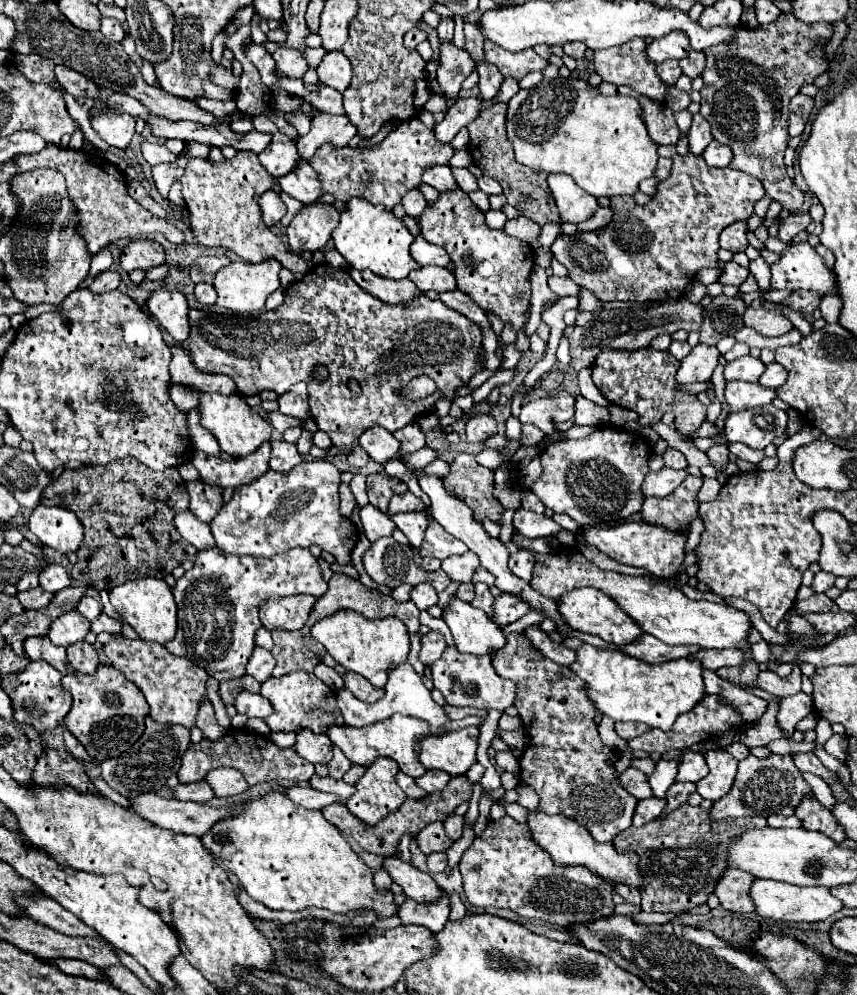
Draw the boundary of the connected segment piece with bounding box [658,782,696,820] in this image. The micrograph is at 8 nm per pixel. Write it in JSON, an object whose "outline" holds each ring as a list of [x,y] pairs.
{"outline":[[[674,782],[666,794],[666,808],[662,812],[662,816],[658,816],[658,820],[666,818],[670,812],[674,812],[676,808],[680,808],[680,804],[688,802],[688,796],[696,792],[696,784],[692,782]]]}

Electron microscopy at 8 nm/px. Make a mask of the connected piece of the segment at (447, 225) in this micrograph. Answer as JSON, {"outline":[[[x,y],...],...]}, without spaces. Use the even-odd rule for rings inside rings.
{"outline":[[[460,188],[454,192],[442,192],[436,202],[428,204],[418,218],[418,226],[420,234],[430,244],[442,246],[448,252],[454,264],[456,288],[466,292],[486,314],[496,314],[504,324],[510,324],[514,332],[520,332],[526,324],[532,296],[532,248],[518,238],[508,236],[504,230],[488,228],[484,212],[478,210],[470,196]]]}

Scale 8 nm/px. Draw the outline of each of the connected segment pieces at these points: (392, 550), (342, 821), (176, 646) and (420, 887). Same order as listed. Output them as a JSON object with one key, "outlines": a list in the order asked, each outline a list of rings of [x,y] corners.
{"outlines":[[[[392,536],[372,542],[364,554],[364,568],[376,584],[390,588],[400,584],[416,586],[420,582],[428,582],[436,588],[436,592],[442,592],[450,584],[450,576],[442,568],[436,572],[424,570],[414,562],[410,544],[400,544]]],[[[454,776],[450,780],[450,784],[444,788],[444,792],[436,792],[436,794],[430,794],[426,796],[426,800],[406,800],[402,804],[402,808],[390,816],[386,816],[386,820],[382,820],[380,824],[376,826],[366,826],[364,822],[360,822],[354,814],[350,814],[344,804],[330,804],[326,806],[326,810],[322,810],[324,814],[328,814],[328,820],[334,820],[334,824],[346,834],[346,836],[352,836],[364,850],[368,852],[374,852],[374,854],[380,854],[380,856],[390,856],[390,854],[396,854],[396,844],[398,840],[402,838],[404,832],[410,832],[410,834],[418,834],[426,824],[430,822],[436,822],[436,820],[444,820],[456,806],[460,806],[462,802],[468,802],[472,796],[472,784],[468,782],[466,776]]],[[[218,548],[200,550],[194,568],[172,588],[178,604],[178,632],[166,648],[174,656],[202,666],[216,680],[240,678],[246,674],[246,662],[254,650],[254,634],[262,626],[258,606],[270,596],[322,596],[326,588],[318,560],[308,548],[292,548],[272,558],[232,556]]],[[[396,856],[386,858],[384,868],[390,872],[392,880],[402,888],[406,898],[412,898],[416,902],[436,902],[438,896],[442,896],[442,892],[444,892],[432,880],[430,874],[414,868],[412,864],[398,860]]]]}

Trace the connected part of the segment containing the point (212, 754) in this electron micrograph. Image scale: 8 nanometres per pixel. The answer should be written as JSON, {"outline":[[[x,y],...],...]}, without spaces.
{"outline":[[[236,728],[236,730],[228,730],[226,736],[220,742],[208,742],[202,740],[200,744],[190,744],[190,748],[186,750],[186,754],[182,756],[182,766],[178,770],[178,780],[182,784],[192,784],[192,782],[200,782],[206,778],[206,772],[210,768],[238,768],[248,784],[260,784],[260,782],[270,782],[270,780],[292,780],[292,782],[300,782],[300,780],[310,780],[314,774],[314,766],[300,758],[294,748],[278,748],[272,742],[268,742],[264,736],[254,734],[248,728]]]}

